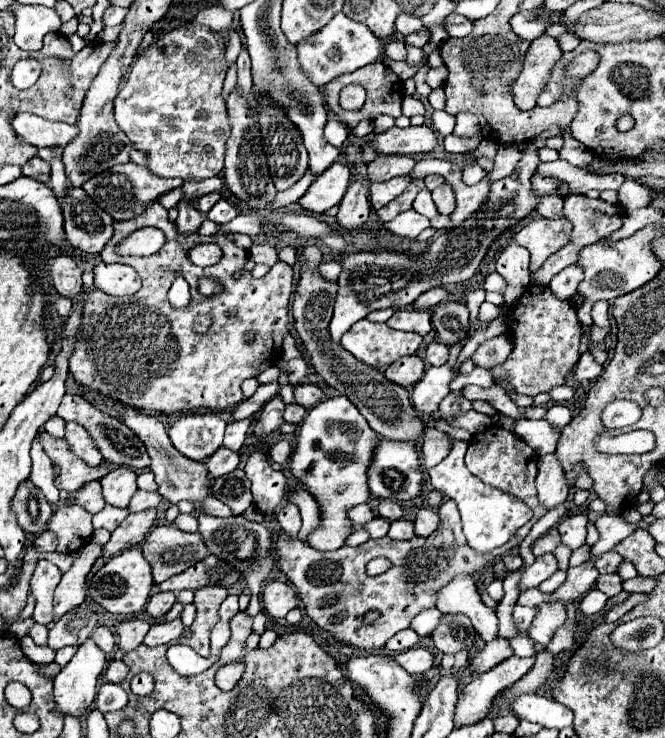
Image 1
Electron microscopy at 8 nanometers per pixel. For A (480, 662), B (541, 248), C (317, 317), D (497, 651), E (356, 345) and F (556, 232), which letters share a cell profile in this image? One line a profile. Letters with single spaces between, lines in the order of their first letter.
A D
B F
C
E

